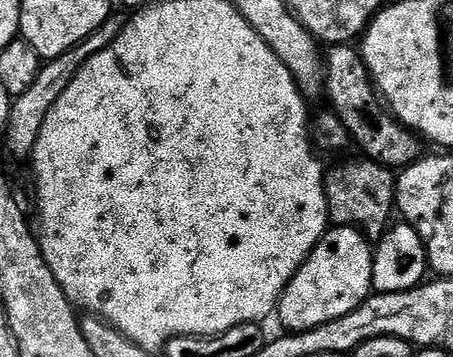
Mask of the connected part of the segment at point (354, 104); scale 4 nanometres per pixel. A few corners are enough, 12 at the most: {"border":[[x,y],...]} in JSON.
{"border":[[360,53],[323,54],[323,94],[361,154],[388,168],[422,157],[379,101]]}

